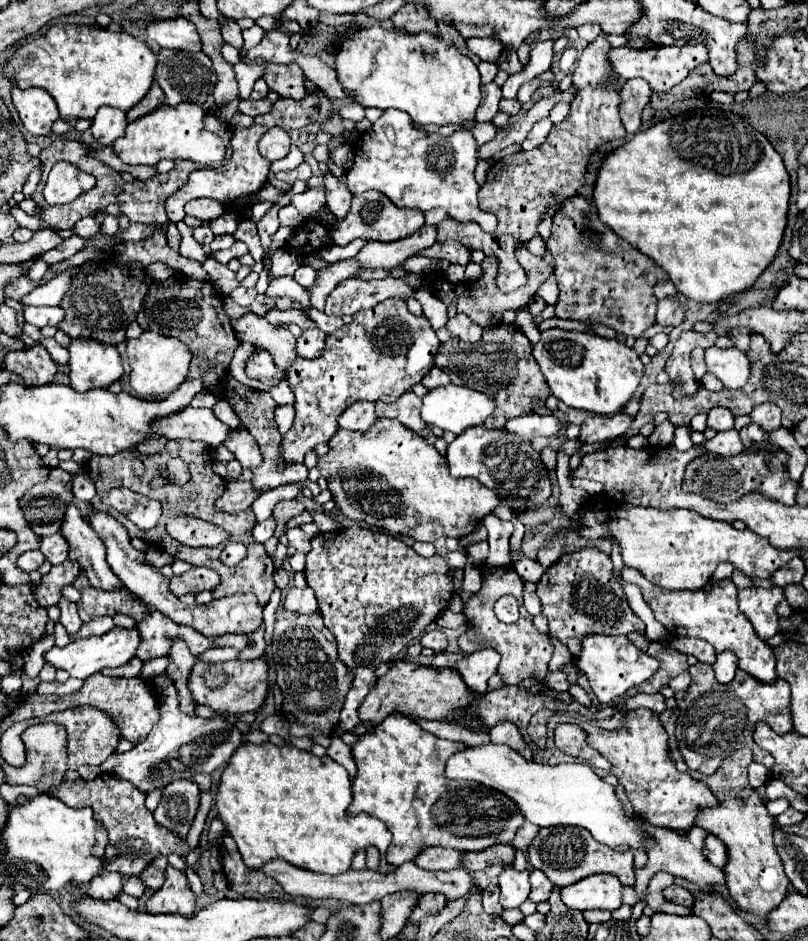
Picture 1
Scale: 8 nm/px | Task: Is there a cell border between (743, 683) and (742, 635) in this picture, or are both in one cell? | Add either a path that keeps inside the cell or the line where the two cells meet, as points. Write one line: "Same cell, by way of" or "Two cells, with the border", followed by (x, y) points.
Two cells, with the border (738, 670), (749, 673), (749, 675), (756, 677), (759, 681), (763, 681), (763, 683), (771, 684), (778, 678)

